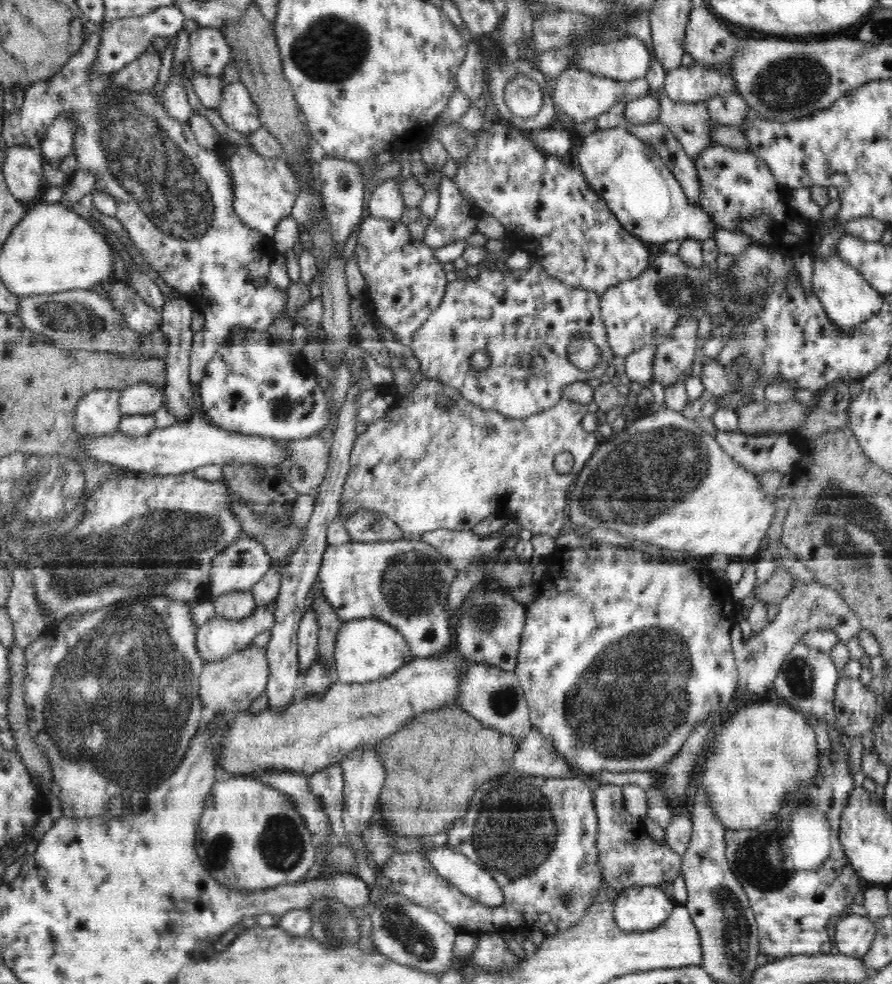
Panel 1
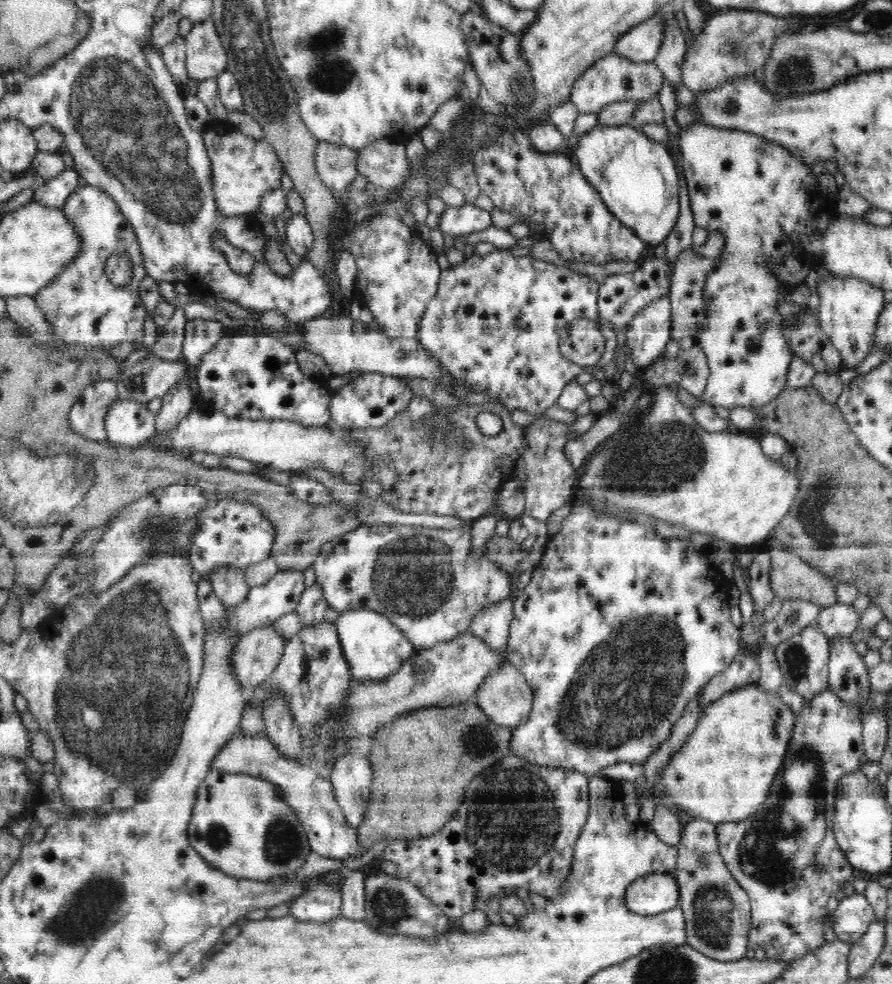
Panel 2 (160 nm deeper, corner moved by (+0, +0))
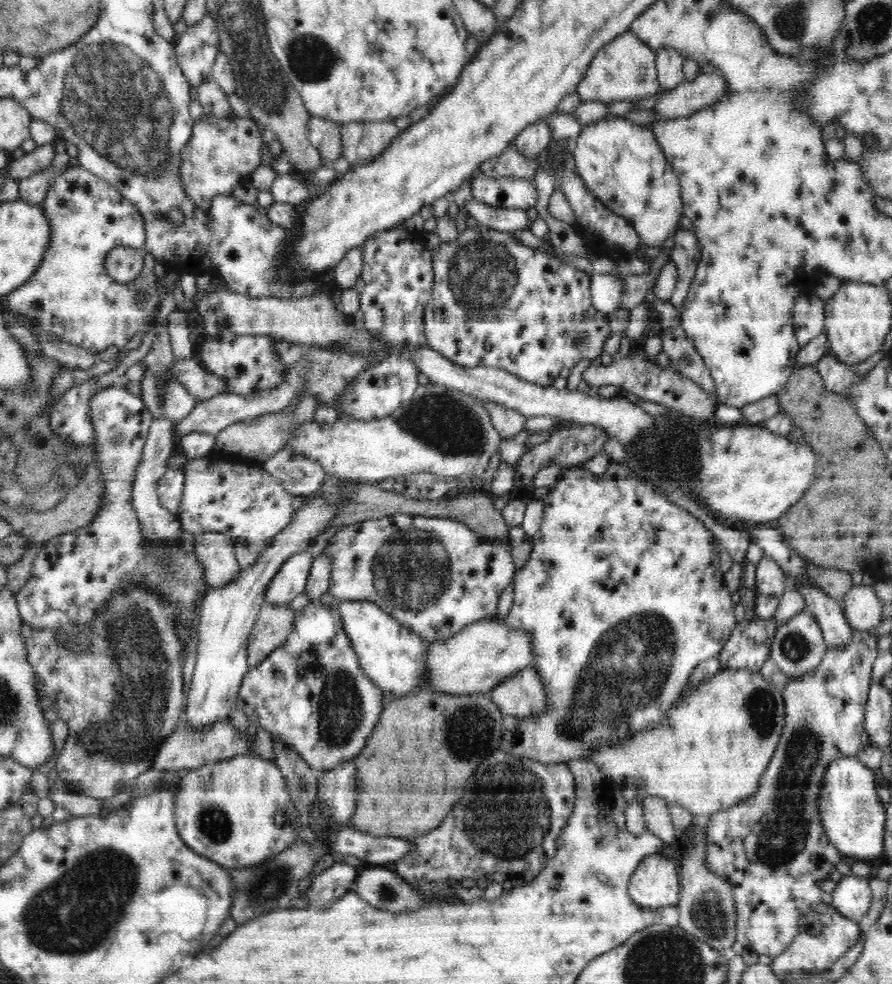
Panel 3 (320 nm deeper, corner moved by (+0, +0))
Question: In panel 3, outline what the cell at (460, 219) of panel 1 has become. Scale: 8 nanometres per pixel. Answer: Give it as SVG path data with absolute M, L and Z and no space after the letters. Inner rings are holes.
M476 200L466 202L469 222L480 224L484 228L512 233L516 230L526 230L530 227L528 212L517 208L494 208Z

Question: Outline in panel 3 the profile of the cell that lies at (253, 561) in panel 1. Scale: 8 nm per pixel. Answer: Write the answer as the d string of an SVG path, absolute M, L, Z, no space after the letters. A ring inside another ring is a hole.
M189 458L181 477L178 519L182 529L195 537L206 531L224 533L236 543L262 552L272 538L293 520L292 496L258 462Z

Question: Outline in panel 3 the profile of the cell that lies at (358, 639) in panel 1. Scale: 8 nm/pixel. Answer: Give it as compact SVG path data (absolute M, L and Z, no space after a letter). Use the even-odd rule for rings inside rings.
M347 600L341 601L337 609L362 671L376 686L387 696L396 698L420 690L431 642L417 635L412 629L404 627L374 603Z

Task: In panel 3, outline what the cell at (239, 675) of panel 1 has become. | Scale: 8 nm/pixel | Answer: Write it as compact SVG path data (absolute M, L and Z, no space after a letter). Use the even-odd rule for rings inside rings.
M288 603L262 605L248 640L248 666L256 667L287 641L294 626L294 619L294 609Z

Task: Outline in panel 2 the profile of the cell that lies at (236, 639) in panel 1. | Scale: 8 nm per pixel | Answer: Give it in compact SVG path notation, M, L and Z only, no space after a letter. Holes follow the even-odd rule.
M289 569L285 571L279 570L272 579L262 584L262 586L251 588L246 600L243 600L234 608L228 609L226 631L240 638L240 636L245 635L254 627L272 624L275 620L284 616L284 614L295 610L304 589L304 573L302 571Z

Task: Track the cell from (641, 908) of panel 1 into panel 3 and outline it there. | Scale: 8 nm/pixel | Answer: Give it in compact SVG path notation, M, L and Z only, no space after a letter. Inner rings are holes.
M655 855L645 858L632 874L627 892L635 904L660 909L678 905L680 895L680 868L674 860Z

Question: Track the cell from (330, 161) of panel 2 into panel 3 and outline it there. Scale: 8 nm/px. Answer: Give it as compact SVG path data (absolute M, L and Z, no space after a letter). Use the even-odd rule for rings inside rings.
M309 115L307 133L309 141L316 147L316 151L320 152L322 164L333 163L338 157L342 157L341 130L338 123Z

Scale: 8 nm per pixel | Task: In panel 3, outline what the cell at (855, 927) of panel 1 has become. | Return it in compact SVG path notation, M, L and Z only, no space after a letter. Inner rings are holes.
M852 874L844 875L831 895L836 911L855 922L866 918L873 900L869 880Z

